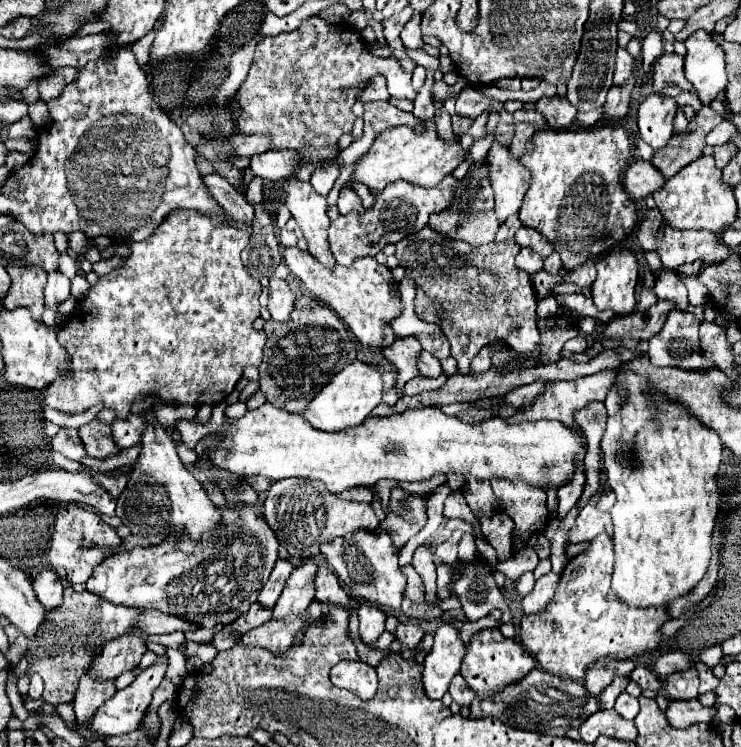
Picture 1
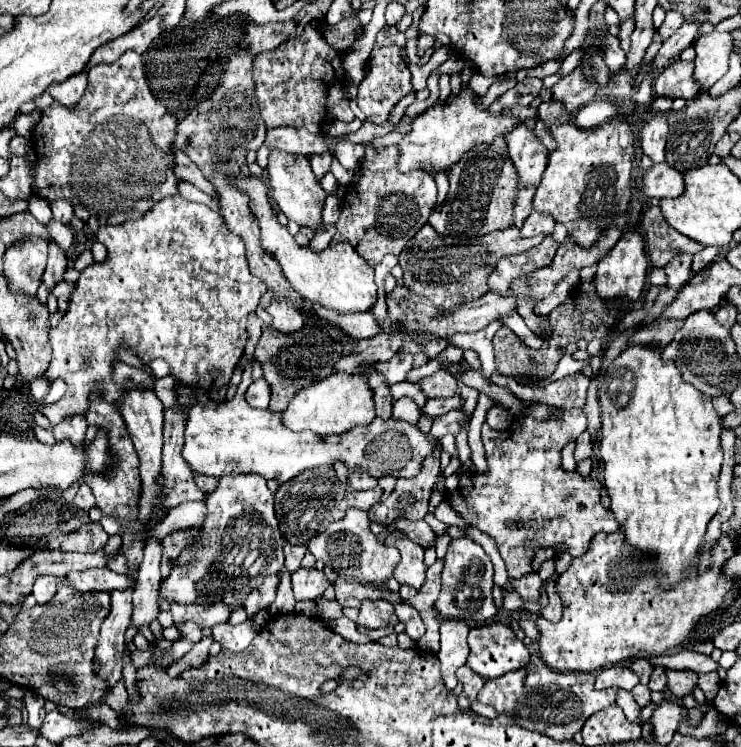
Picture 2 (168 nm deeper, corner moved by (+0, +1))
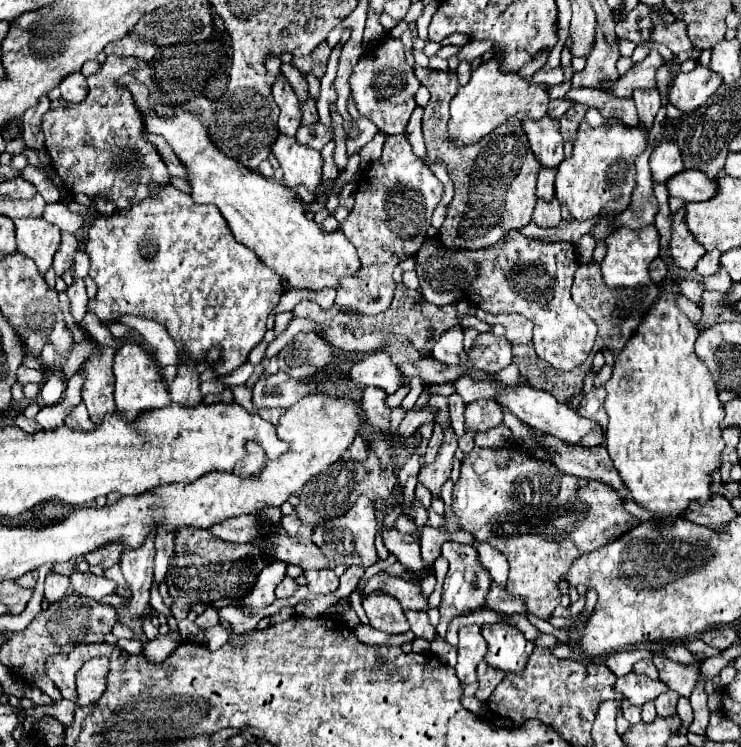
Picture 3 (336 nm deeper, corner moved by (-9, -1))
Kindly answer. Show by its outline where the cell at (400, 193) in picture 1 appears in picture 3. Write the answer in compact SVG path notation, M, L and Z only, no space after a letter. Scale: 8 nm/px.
M404 134L400 136L390 136L384 144L382 156L378 160L374 160L360 176L358 180L358 190L354 196L354 208L350 210L350 214L346 216L346 220L340 222L340 230L344 232L344 236L356 246L358 258L360 258L360 274L358 278L352 278L352 286L344 286L344 280L338 288L338 296L336 302L344 308L350 306L350 310L358 312L358 314L380 314L384 310L388 310L392 298L394 298L394 280L392 280L392 270L396 268L396 264L408 256L414 256L422 242L424 242L424 234L430 228L430 218L434 208L438 206L440 198L442 198L442 182L430 172L430 168L412 152L412 146L408 142L408 138Z

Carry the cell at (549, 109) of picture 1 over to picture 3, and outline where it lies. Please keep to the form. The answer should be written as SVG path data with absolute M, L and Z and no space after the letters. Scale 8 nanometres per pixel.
M596 36L594 50L588 56L586 68L578 74L572 76L572 86L582 86L582 88L600 88L602 80L616 80L616 60L620 54L612 50L608 40L604 36Z

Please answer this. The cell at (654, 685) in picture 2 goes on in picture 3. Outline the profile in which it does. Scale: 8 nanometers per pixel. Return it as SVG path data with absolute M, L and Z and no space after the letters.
M672 690L660 694L660 696L654 700L656 712L658 712L660 716L672 716L672 714L676 714L676 702L678 702L678 698L680 698L680 696L678 696L676 692L672 692Z

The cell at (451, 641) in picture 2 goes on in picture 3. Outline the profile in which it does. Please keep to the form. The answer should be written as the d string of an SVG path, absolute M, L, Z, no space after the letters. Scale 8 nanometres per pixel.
M460 626L458 630L458 666L456 676L462 684L476 682L476 666L484 658L488 644L484 642L484 636L480 634L480 626Z

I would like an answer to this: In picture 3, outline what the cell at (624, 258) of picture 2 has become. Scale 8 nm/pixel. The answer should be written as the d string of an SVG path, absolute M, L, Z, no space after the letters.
M654 224L642 228L642 230L630 230L630 228L614 228L610 232L610 236L606 238L608 242L608 250L606 250L606 256L600 264L602 268L602 276L604 276L604 282L610 286L610 288L616 288L616 286L638 286L638 284L644 284L644 282L650 282L650 276L648 276L648 264L658 256L658 250L660 250L660 236L658 236L658 230Z

